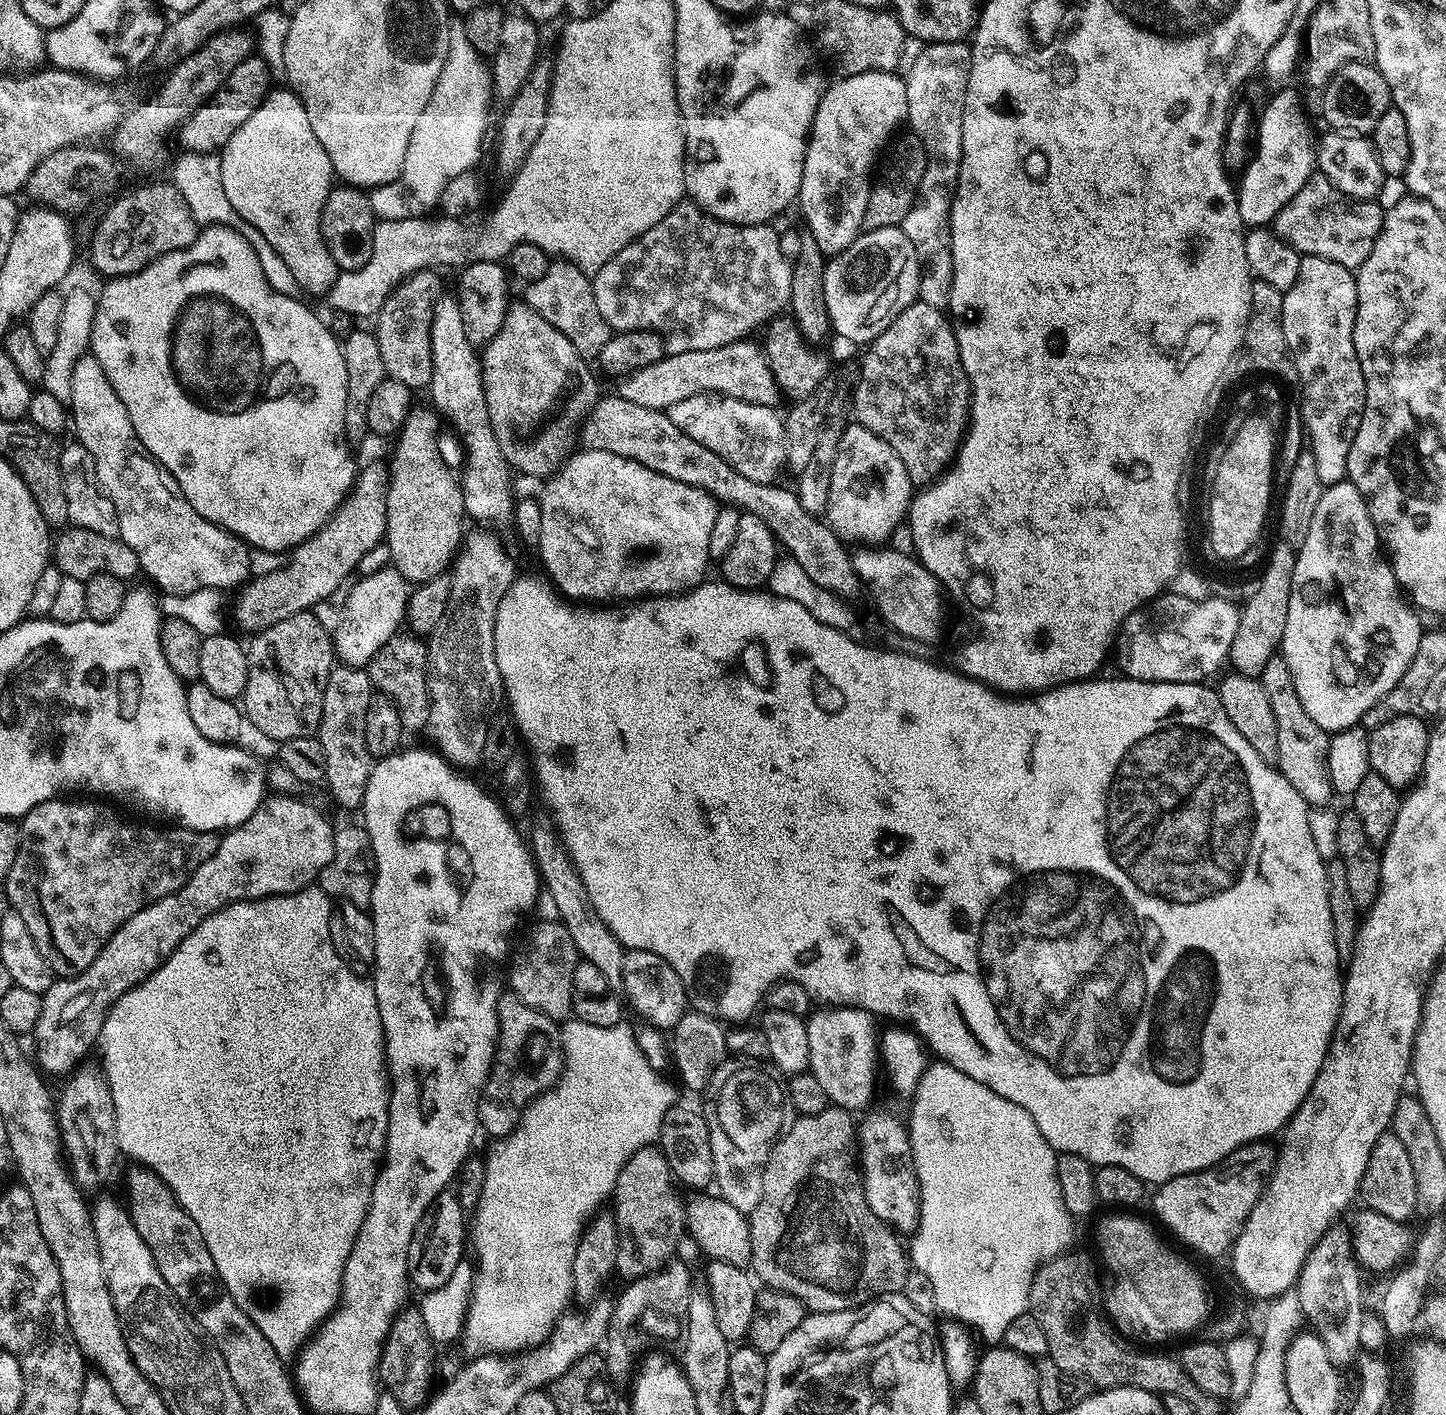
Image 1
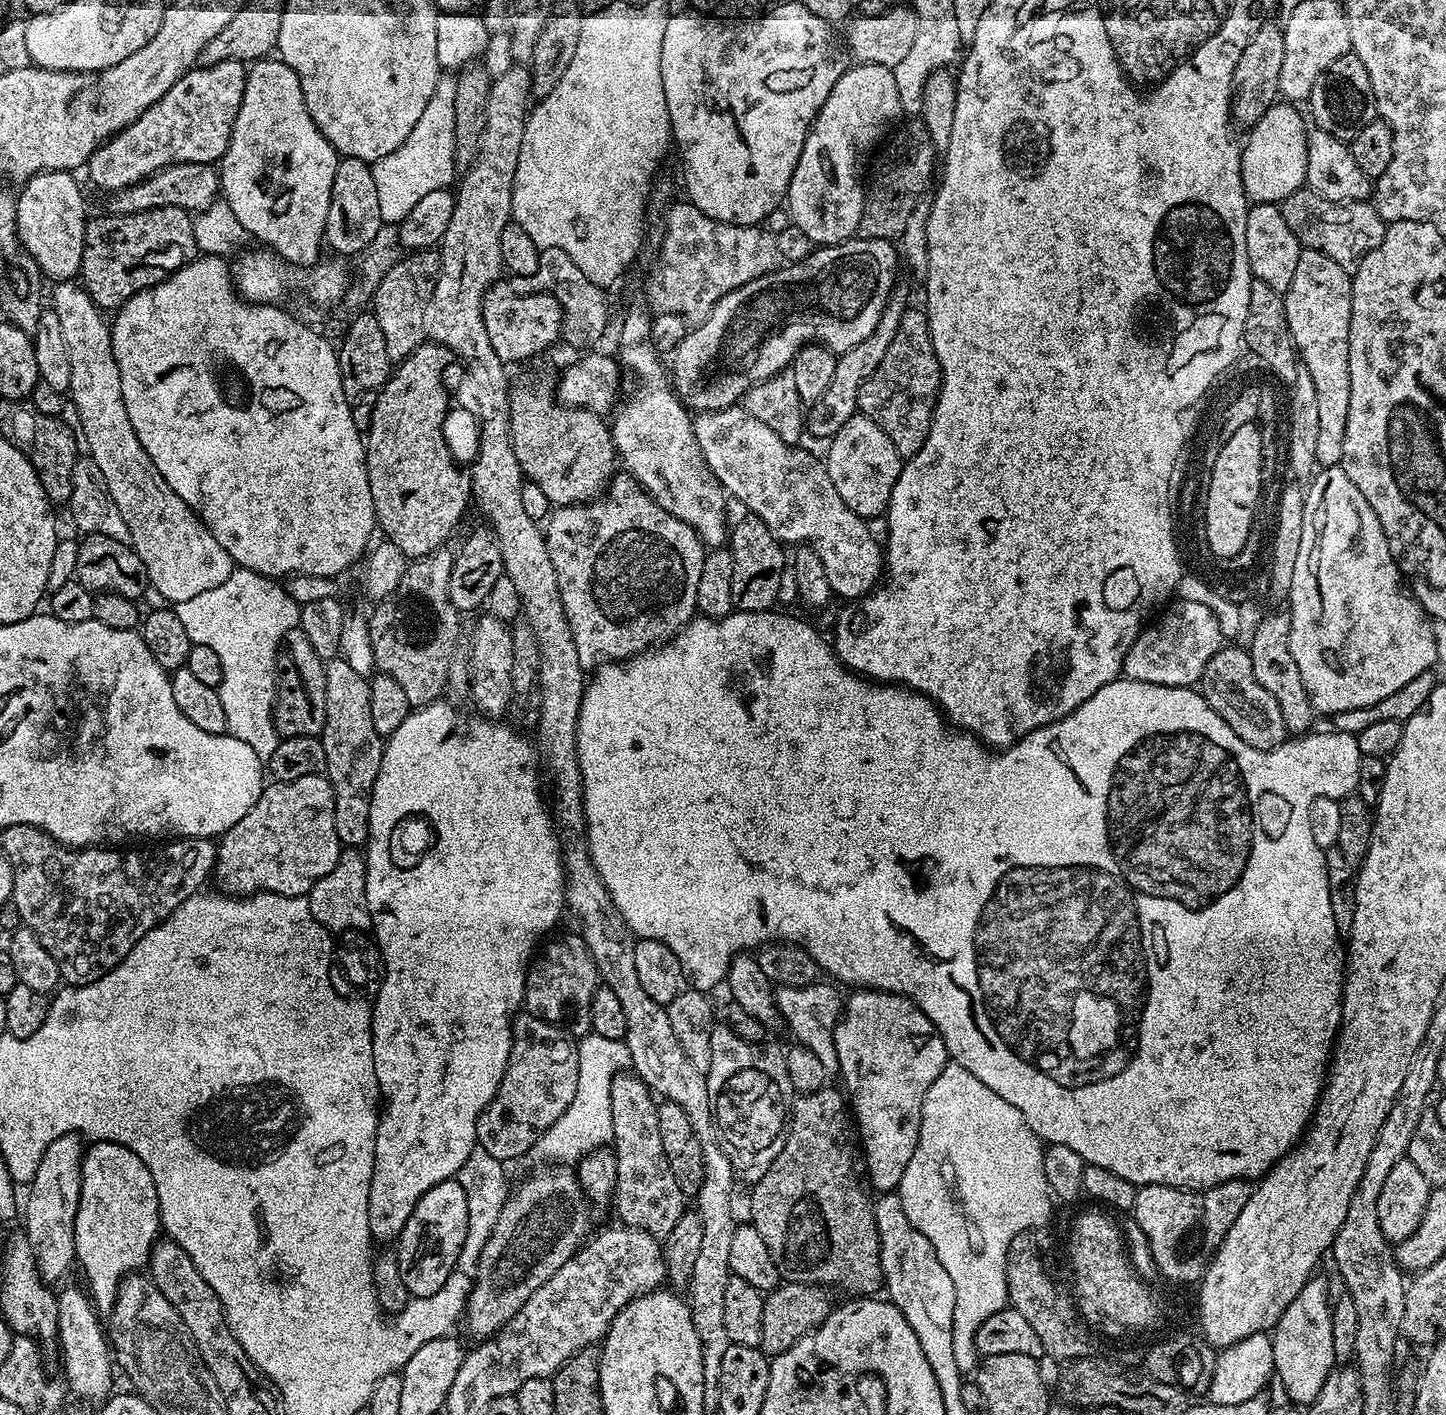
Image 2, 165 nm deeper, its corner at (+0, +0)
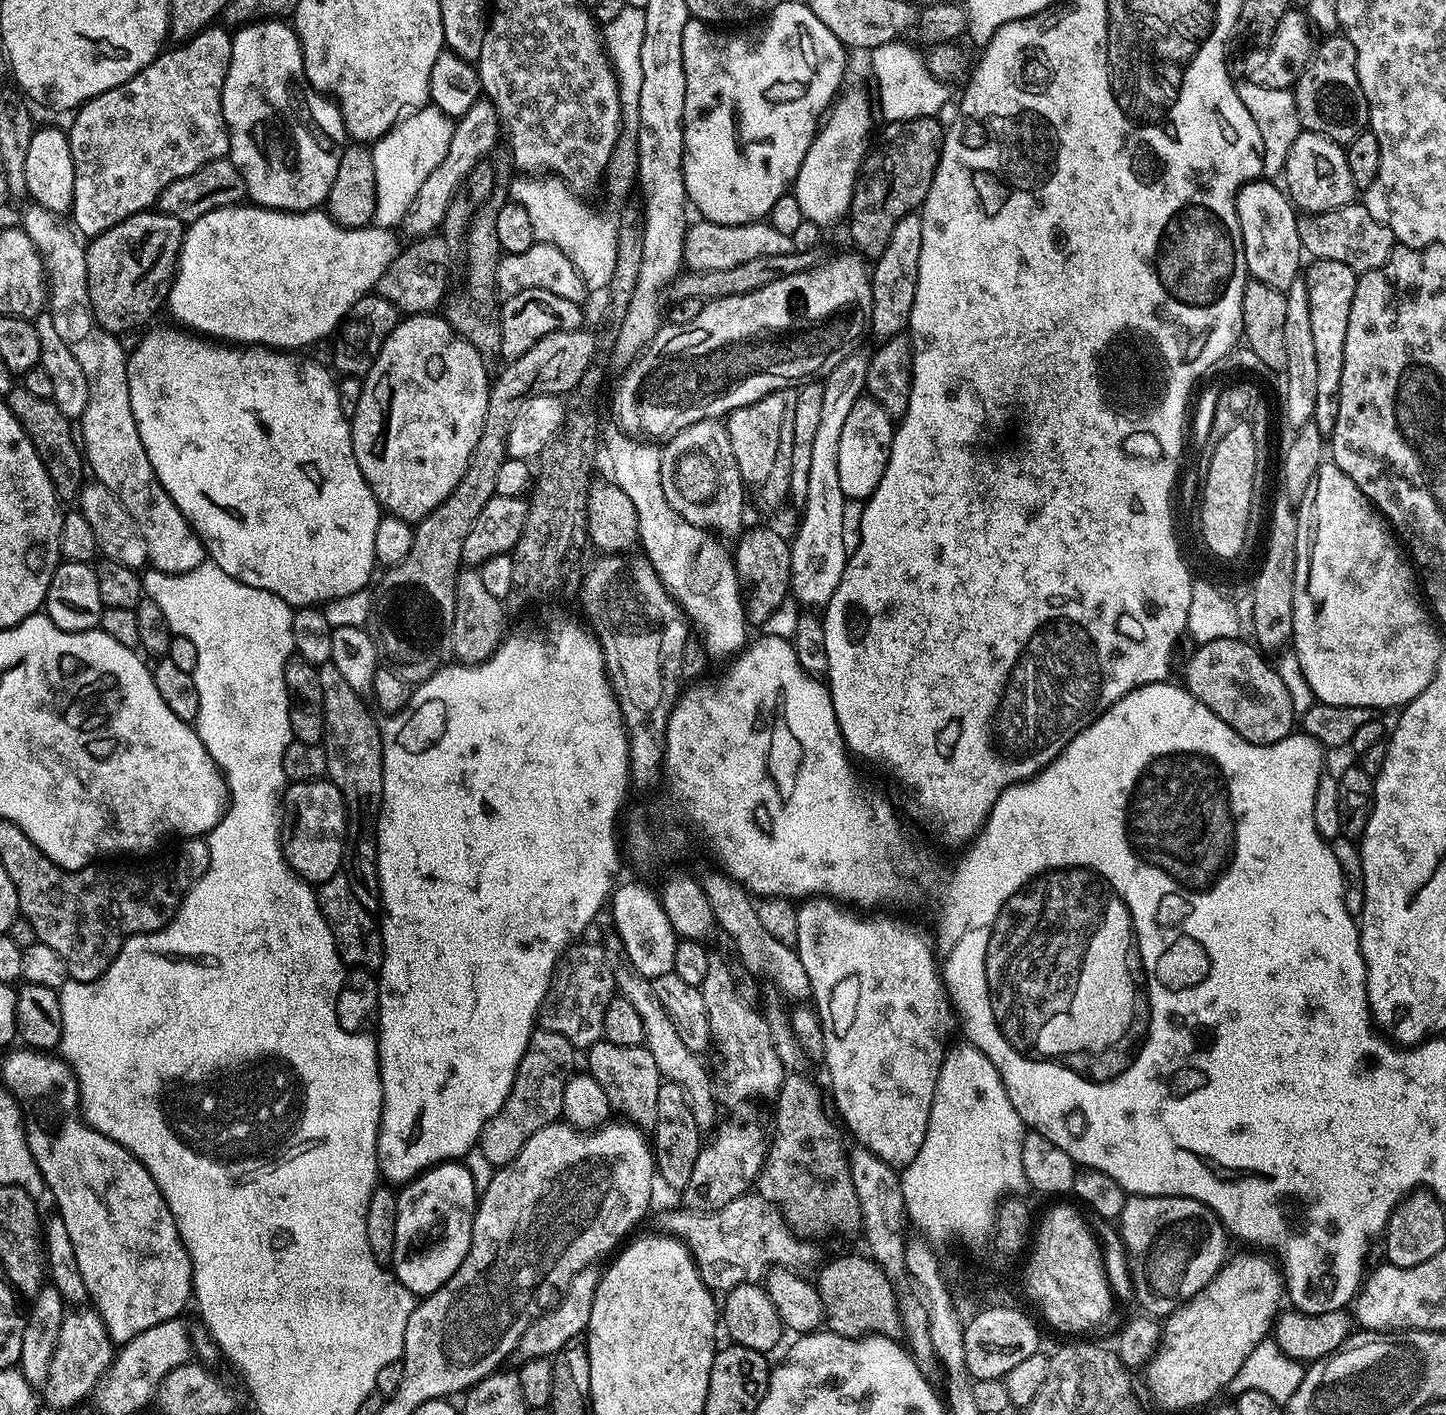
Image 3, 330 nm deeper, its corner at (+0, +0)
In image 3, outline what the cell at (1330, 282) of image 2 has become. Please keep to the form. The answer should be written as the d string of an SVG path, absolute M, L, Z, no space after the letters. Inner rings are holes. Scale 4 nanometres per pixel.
M1316 260L1307 265L1304 285L1308 291L1310 306L1310 330L1314 333L1314 355L1318 361L1318 402L1314 402L1312 422L1324 438L1331 437L1340 413L1340 383L1346 350L1346 326L1350 318L1350 306L1354 302L1354 290L1358 274L1342 262Z

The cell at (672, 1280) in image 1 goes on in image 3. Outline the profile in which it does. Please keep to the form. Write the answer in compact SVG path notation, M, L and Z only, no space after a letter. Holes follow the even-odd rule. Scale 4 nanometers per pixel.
M723 1124L719 1125L716 1141L701 1147L698 1162L694 1162L694 1174L690 1174L690 1182L682 1189L683 1207L713 1212L745 1195L751 1189L748 1187L757 1183L769 1146L763 1130L756 1124Z

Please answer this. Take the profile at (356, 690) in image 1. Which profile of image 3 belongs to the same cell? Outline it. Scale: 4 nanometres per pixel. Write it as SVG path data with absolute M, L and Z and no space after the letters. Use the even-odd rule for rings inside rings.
M327 662L319 665L319 670L318 682L322 682L322 698L324 699L324 713L326 714L322 747L326 754L327 779L331 780L334 786L338 786L338 790L344 799L344 811L348 813L348 839L342 868L350 882L350 890L354 894L354 898L358 898L358 902L362 902L365 910L376 914L381 911L380 879L376 865L374 837L376 834L376 818L380 814L380 803L384 797L384 737L382 728L379 723L376 725L376 720L372 717L373 709L366 703L365 697L354 692L353 687L346 682L345 678L342 678L342 673L337 666Z

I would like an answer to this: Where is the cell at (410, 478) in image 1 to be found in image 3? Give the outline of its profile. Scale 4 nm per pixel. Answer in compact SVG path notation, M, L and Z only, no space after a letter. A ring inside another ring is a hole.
M408 314L397 323L396 329L386 338L374 366L362 380L362 398L358 398L358 410L350 417L352 425L352 445L354 458L358 462L358 470L362 470L362 478L370 486L377 504L387 515L397 516L409 522L424 520L438 507L462 482L462 474L466 474L466 466L470 466L470 458L474 446L478 446L478 438L482 438L482 422L486 418L486 402L490 387L490 375L485 357L481 356L476 347L464 340L448 325L440 314Z

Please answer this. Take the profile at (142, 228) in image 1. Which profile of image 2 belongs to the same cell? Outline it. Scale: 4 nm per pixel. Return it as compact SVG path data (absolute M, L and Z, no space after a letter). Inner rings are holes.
M166 206L165 208L155 208L154 210L146 210L145 212L139 212L138 214L126 214L125 216L117 216L115 214L103 214L104 216L96 216L87 221L84 225L84 249L82 250L82 262L80 263L79 275L84 276L82 279L83 287L88 290L88 297L95 302L96 307L101 310L119 310L120 307L125 304L130 298L134 298L134 294L138 294L142 290L152 288L154 285L160 283L161 280L165 280L172 273L178 271L178 269L189 264L191 260L197 259L198 249L195 242L193 217L189 213L184 212L180 208L174 206Z

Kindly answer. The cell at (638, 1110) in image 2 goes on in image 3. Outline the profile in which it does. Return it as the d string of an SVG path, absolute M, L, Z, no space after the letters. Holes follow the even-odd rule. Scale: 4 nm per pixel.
M603 1039L587 1049L587 1071L606 1090L606 1098L612 1104L613 1113L621 1112L627 1123L650 1130L658 1118L658 1090L662 1077L654 1058L643 1046L614 1046L614 1042Z

